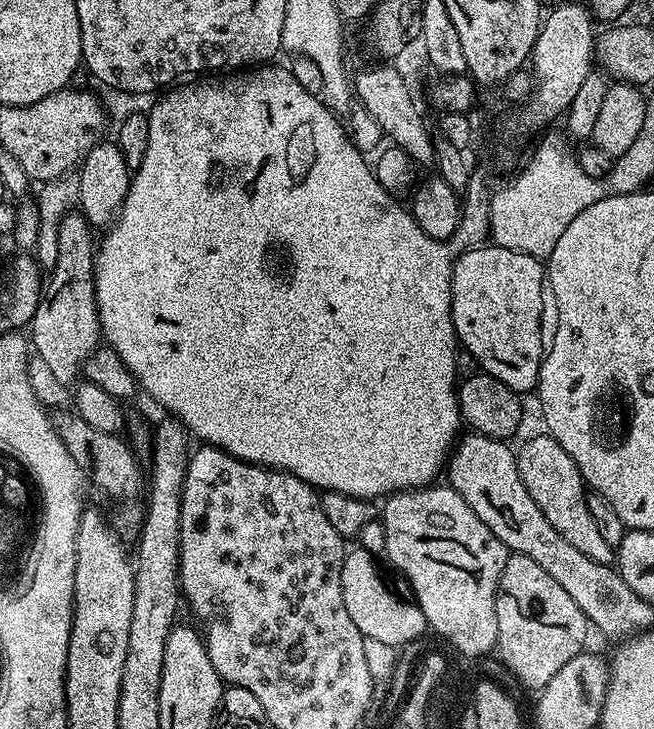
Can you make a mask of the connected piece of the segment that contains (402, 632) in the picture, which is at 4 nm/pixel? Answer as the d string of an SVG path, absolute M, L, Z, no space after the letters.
M353 547L345 551L342 562L342 599L346 602L346 610L358 626L364 638L374 638L377 642L386 642L398 650L403 644L412 644L423 632L429 631L422 610L411 599L399 600L390 589L384 585L380 572L376 569L377 557L371 556L365 548Z

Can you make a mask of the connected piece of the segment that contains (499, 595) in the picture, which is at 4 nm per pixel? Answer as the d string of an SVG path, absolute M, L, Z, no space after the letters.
M512 554L502 566L502 578L496 584L496 613L496 648L524 688L541 690L566 662L585 651L590 625L578 602L530 558Z

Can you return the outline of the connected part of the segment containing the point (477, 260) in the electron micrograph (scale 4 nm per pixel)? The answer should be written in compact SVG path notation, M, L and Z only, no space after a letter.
M481 246L479 248L469 248L459 253L460 257L455 257L450 268L450 299L452 301L452 321L456 331L456 339L462 345L463 351L474 354L474 358L480 364L481 369L489 376L498 378L510 386L510 390L527 394L535 389L540 383L540 363L544 361L546 351L546 336L540 333L540 319L544 316L544 296L546 300L546 268L541 261L536 260L530 254L522 254L514 250L506 250L495 246Z

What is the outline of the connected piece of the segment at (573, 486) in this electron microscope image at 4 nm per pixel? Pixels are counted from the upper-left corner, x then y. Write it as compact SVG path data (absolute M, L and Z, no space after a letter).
M547 434L532 436L516 452L518 462L518 474L522 474L522 482L526 482L526 490L534 502L538 502L538 510L546 514L546 522L570 542L570 546L575 546L581 554L586 554L586 558L594 558L594 562L612 564L614 560L614 550L605 540L602 534L598 534L598 526L594 526L594 518L588 509L588 497L586 495L586 485L580 477L578 466L562 446Z

